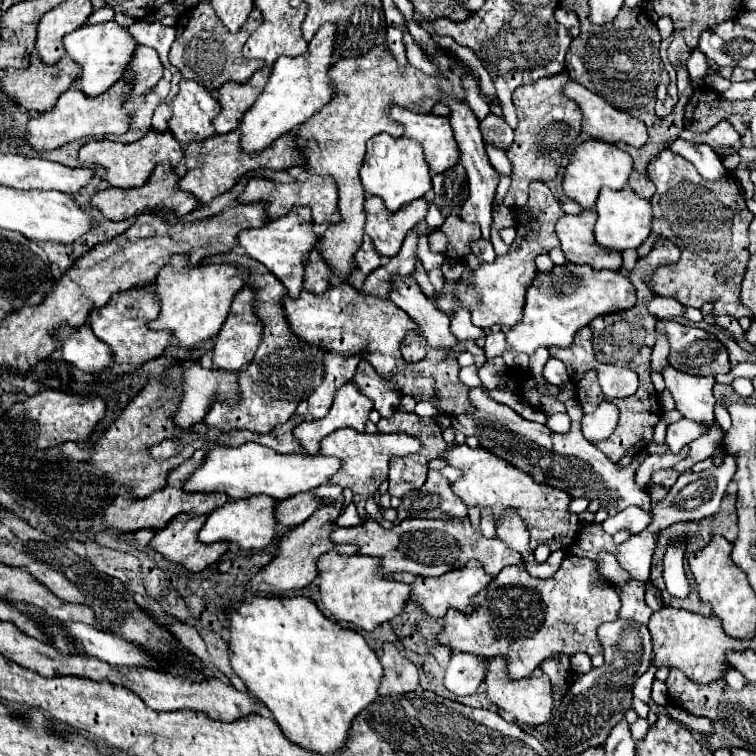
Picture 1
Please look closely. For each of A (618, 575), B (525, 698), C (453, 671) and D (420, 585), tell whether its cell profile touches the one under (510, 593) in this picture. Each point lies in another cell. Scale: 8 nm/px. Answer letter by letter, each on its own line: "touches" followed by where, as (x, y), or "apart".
A: touches (603, 575)
B: touches (507, 669)
C: touches (472, 653)
D: touches (471, 602)

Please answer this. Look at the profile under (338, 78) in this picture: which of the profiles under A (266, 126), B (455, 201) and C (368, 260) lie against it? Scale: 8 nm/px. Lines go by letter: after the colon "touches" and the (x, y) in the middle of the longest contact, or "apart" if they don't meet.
A: touches (328, 102)
B: apart
C: touches (356, 250)

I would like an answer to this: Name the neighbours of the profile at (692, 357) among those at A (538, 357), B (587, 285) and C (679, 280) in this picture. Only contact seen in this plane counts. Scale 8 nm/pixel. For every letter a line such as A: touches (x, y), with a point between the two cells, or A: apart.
A: apart
B: apart
C: apart

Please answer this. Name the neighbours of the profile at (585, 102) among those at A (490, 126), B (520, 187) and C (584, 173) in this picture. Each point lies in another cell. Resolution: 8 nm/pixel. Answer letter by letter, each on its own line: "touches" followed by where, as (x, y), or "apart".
A: apart
B: touches (575, 104)
C: touches (604, 141)

